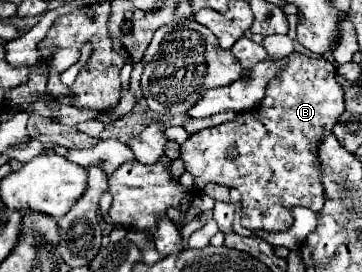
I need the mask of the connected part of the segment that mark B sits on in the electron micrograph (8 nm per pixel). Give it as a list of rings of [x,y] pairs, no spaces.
[[[290,53],[288,65],[280,73],[278,81],[266,85],[266,95],[262,105],[252,111],[238,115],[234,121],[202,129],[196,135],[190,135],[180,145],[180,157],[186,169],[194,175],[194,188],[201,191],[206,183],[220,183],[226,187],[238,189],[242,195],[242,227],[264,229],[264,231],[284,231],[293,224],[290,207],[302,205],[312,211],[324,207],[324,185],[320,181],[322,167],[318,161],[318,145],[324,133],[334,129],[338,117],[344,113],[344,89],[336,81],[336,67],[322,55],[302,55]]]

